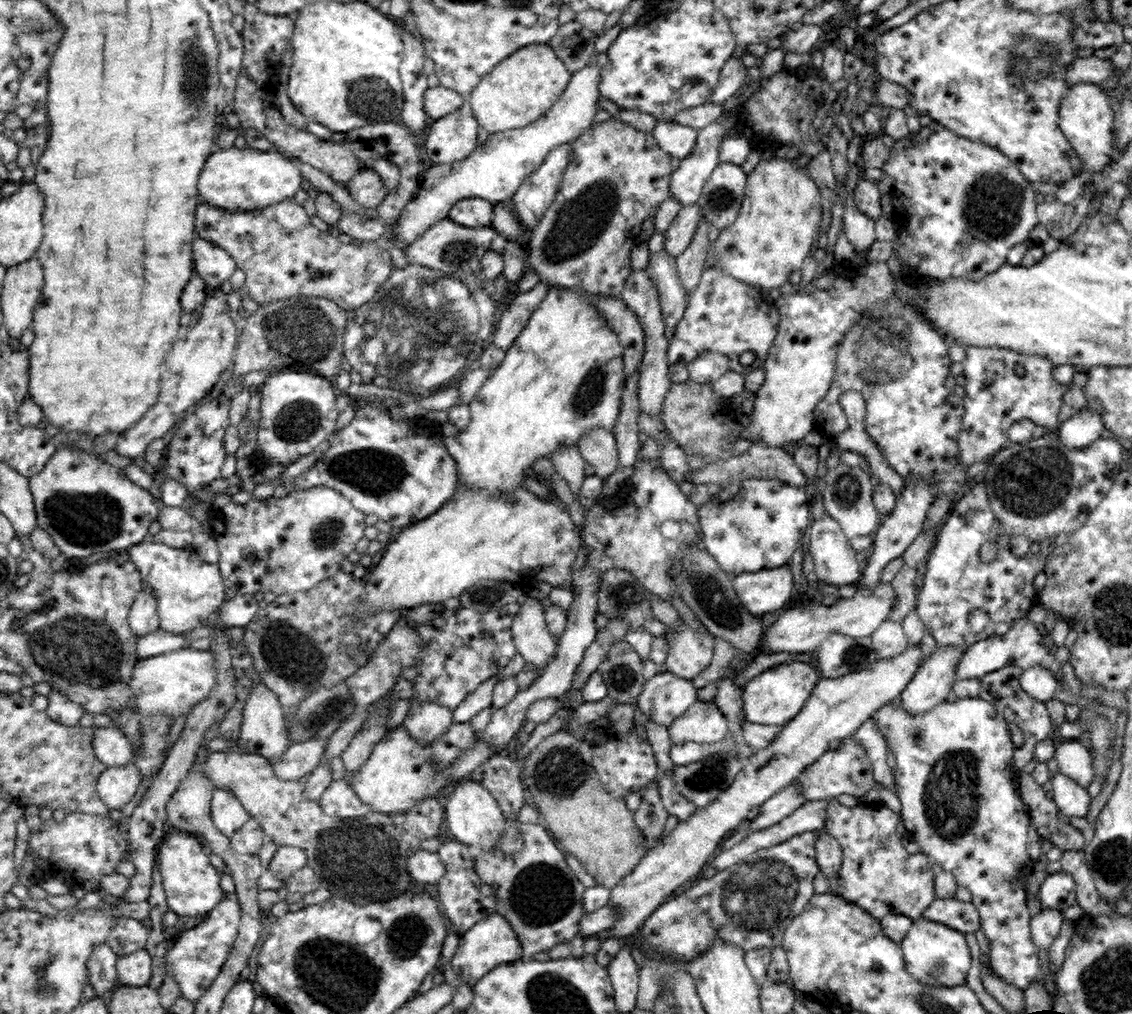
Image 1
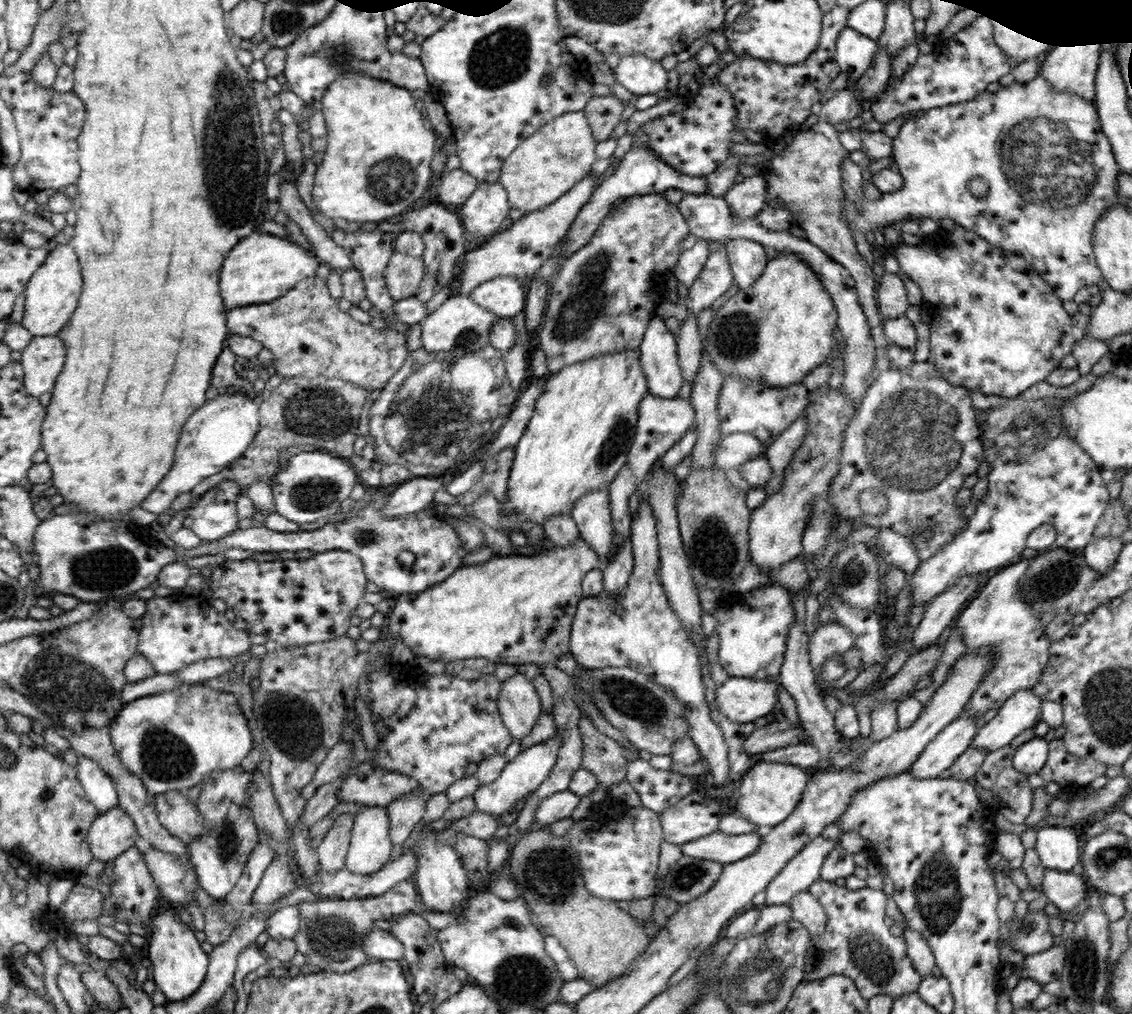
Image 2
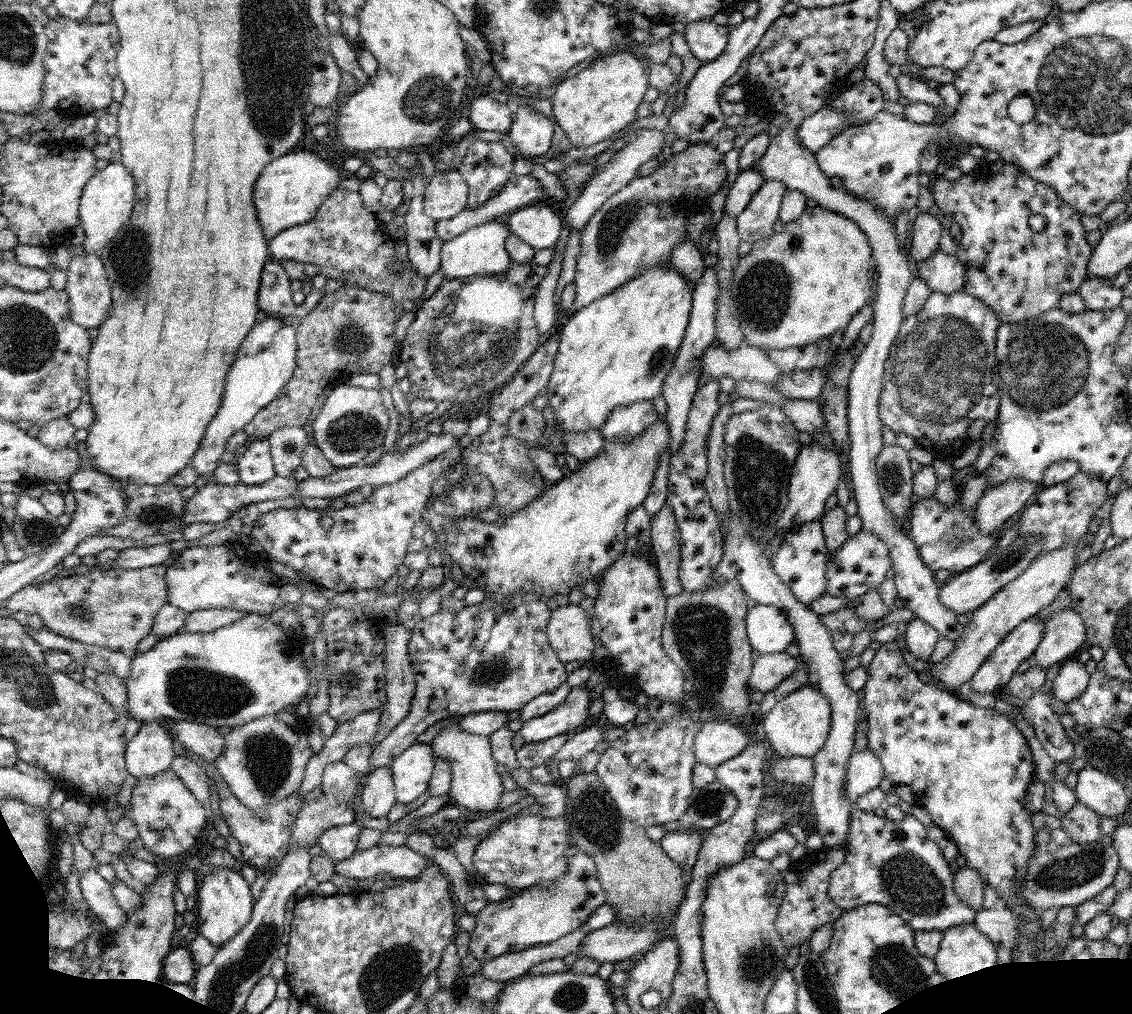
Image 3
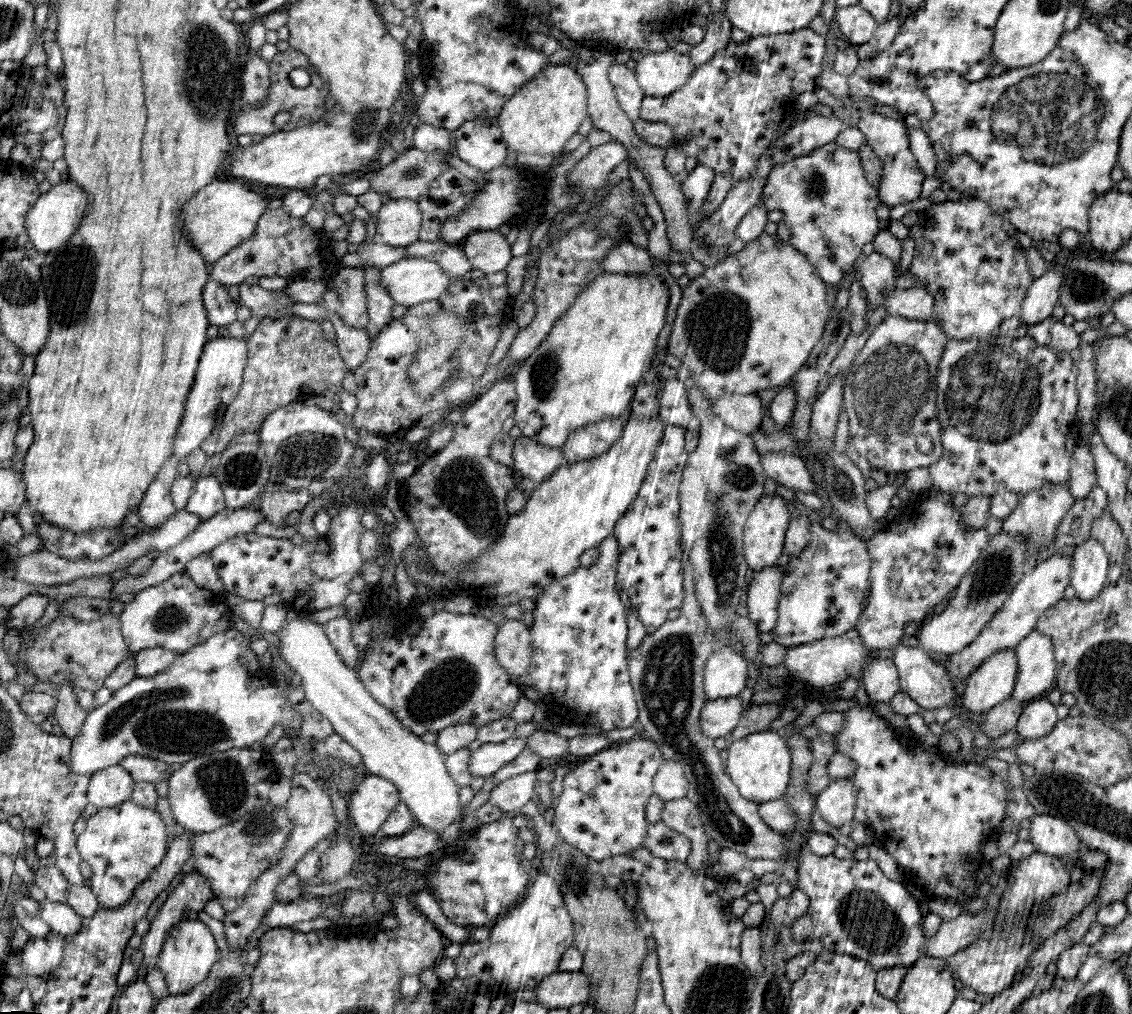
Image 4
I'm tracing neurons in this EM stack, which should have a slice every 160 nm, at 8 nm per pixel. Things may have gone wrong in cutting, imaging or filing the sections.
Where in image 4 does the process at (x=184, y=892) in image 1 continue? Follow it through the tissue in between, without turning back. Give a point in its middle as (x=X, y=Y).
(x=191, y=953)

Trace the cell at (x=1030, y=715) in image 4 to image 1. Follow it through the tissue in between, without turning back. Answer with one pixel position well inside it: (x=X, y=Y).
(x=1037, y=683)

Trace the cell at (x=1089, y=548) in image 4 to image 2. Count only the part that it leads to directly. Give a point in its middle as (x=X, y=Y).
(x=1101, y=552)

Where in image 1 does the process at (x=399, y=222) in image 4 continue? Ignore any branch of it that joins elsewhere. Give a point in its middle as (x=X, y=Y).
(x=368, y=189)

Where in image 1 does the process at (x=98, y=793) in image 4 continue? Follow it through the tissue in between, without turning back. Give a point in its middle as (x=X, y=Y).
(x=118, y=787)

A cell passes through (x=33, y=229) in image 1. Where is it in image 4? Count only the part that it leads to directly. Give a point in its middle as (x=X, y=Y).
(x=57, y=217)

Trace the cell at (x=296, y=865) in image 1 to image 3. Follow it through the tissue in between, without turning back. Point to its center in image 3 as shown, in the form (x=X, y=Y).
(x=341, y=842)

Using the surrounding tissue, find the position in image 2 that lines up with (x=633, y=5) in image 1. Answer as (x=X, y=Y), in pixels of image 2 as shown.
(x=660, y=80)

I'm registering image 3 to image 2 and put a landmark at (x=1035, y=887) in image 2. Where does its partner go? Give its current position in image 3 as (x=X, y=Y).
(x=1088, y=830)

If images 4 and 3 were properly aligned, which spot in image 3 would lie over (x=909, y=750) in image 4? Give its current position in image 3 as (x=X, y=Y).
(x=945, y=704)

